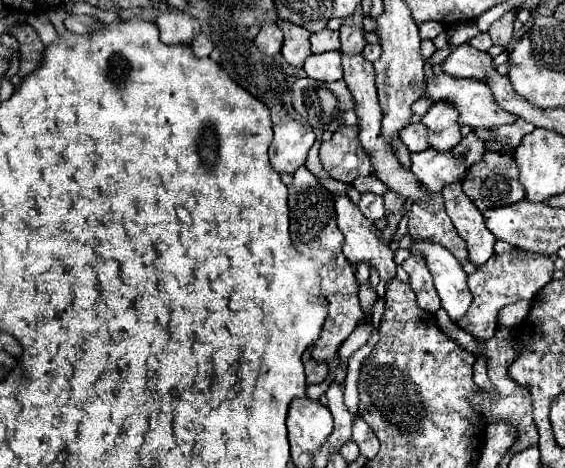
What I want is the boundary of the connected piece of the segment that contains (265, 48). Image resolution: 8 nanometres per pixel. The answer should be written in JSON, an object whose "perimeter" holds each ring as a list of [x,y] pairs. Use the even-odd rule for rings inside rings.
{"perimeter":[[[264,23],[254,41],[264,55],[274,55],[282,49],[282,39],[284,39],[284,31],[280,29],[278,23]]]}

